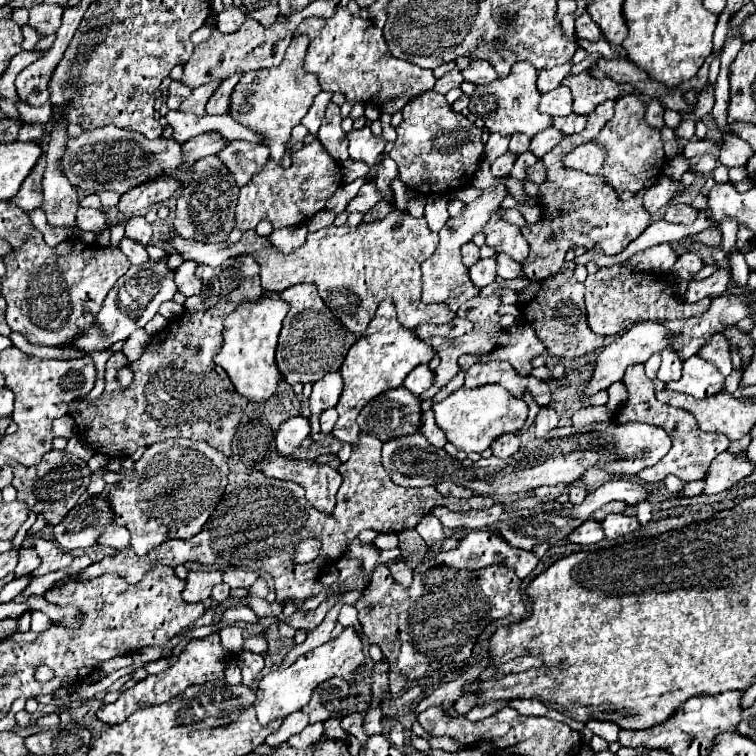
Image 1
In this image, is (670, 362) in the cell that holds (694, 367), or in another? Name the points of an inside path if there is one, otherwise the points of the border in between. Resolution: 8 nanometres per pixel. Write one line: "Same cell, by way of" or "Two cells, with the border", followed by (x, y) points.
Two cells, with the border (667, 383), (681, 380), (683, 372), (683, 361)

